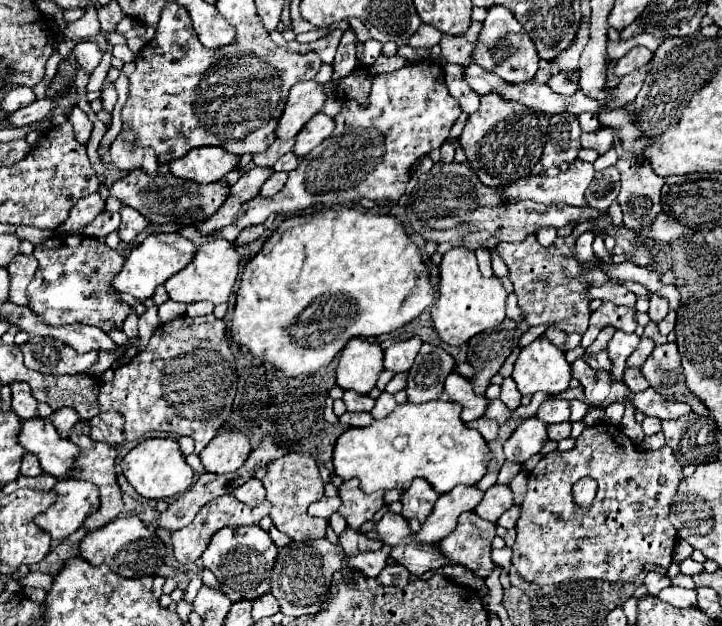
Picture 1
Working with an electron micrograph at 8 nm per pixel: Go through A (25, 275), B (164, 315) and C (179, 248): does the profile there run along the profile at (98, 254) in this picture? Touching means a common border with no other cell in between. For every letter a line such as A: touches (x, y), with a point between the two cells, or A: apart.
A: touches (32, 278)
B: apart
C: touches (115, 276)

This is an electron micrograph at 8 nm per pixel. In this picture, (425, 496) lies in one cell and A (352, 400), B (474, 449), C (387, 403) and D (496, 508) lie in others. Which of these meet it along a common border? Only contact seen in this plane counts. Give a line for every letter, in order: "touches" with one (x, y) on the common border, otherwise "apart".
A: apart
B: touches (427, 481)
C: apart
D: apart

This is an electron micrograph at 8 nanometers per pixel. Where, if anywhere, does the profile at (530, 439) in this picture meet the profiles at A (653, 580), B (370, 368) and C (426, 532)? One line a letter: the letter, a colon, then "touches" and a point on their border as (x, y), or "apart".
A: apart
B: apart
C: apart

